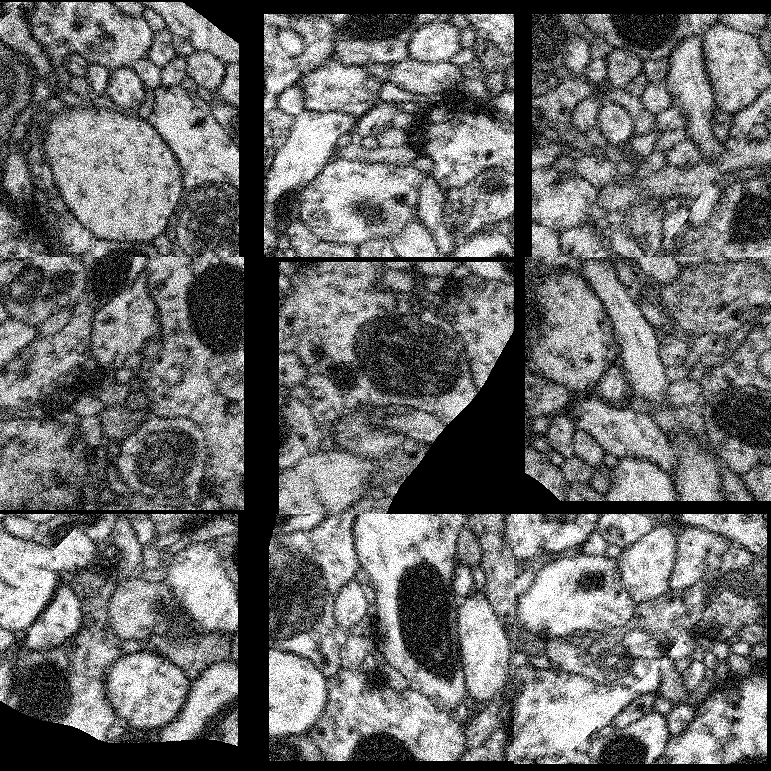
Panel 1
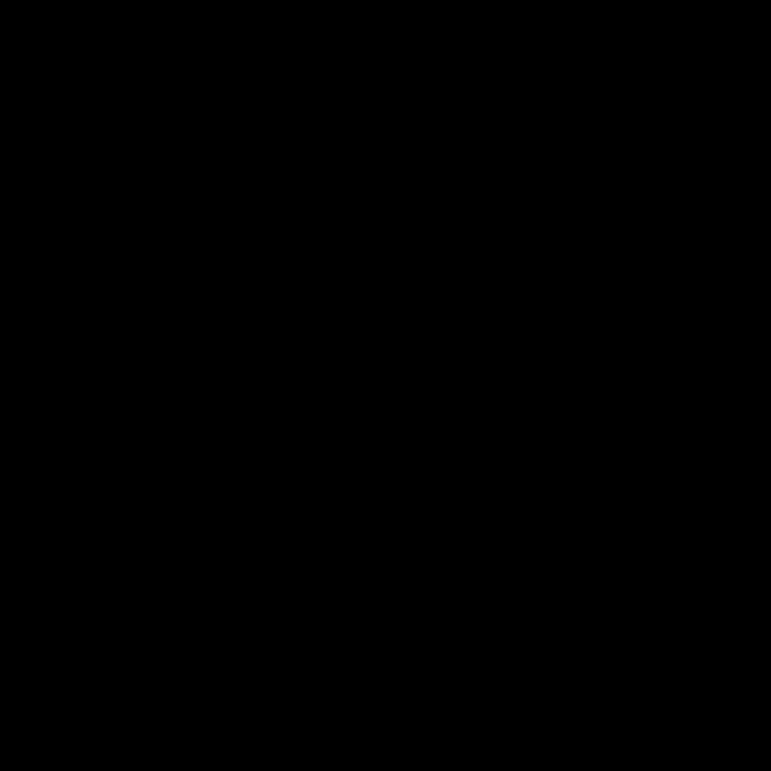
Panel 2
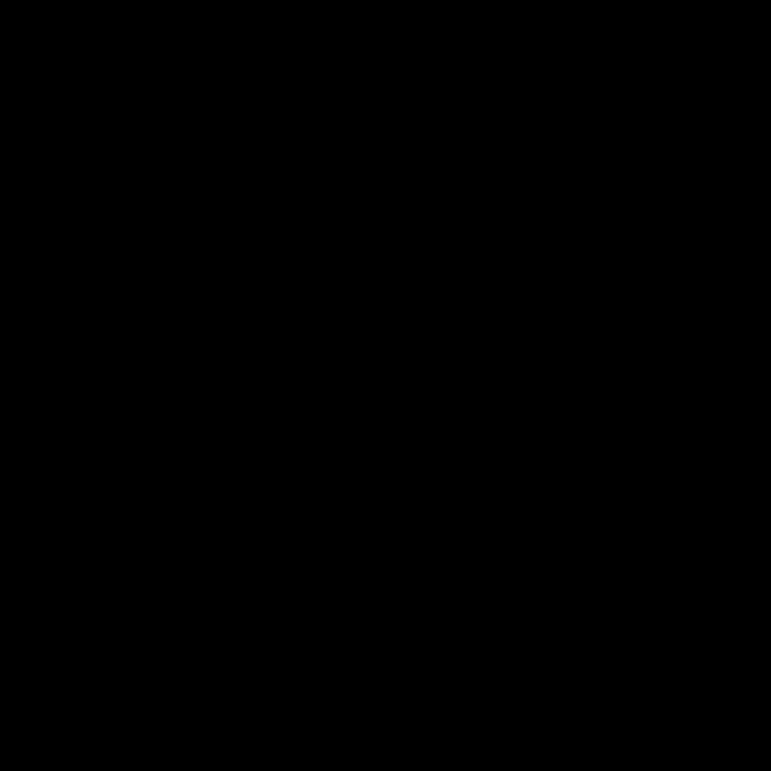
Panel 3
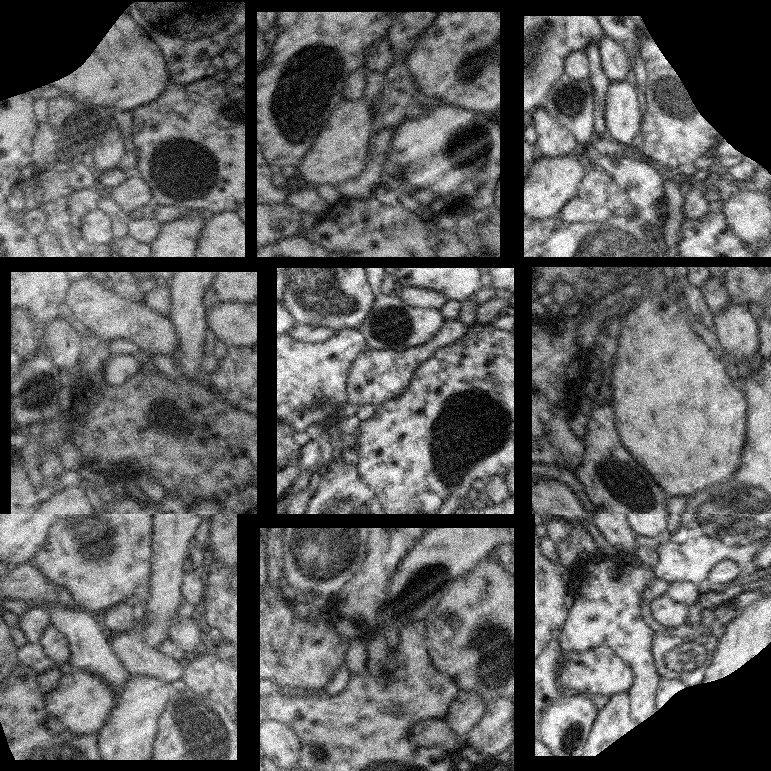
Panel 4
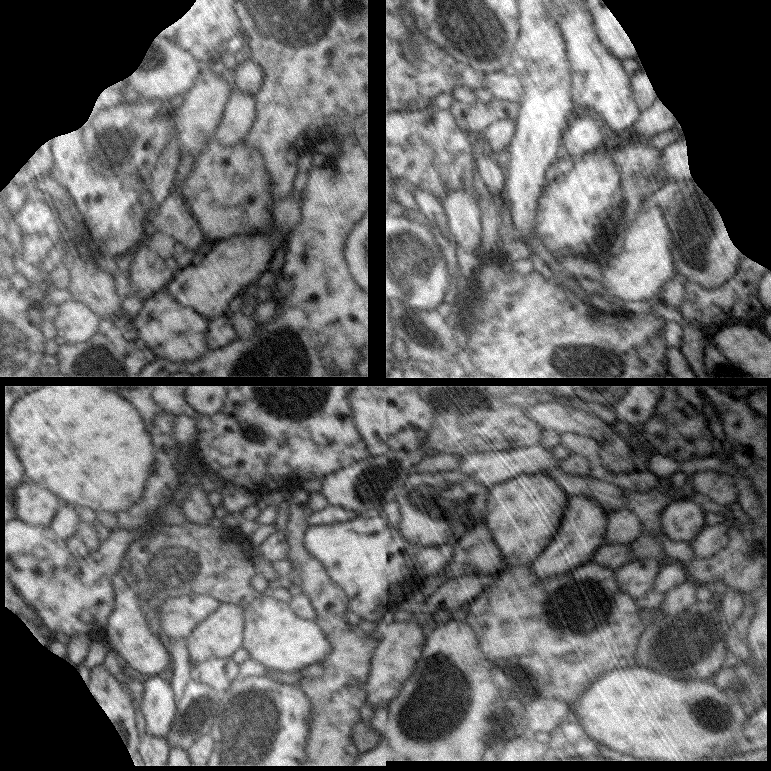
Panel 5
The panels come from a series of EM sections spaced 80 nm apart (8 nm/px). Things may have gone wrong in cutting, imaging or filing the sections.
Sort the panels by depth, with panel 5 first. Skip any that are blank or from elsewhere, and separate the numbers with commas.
5, 1, 4

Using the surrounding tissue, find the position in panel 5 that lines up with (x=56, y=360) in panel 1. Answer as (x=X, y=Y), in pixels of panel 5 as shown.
(x=462, y=425)

